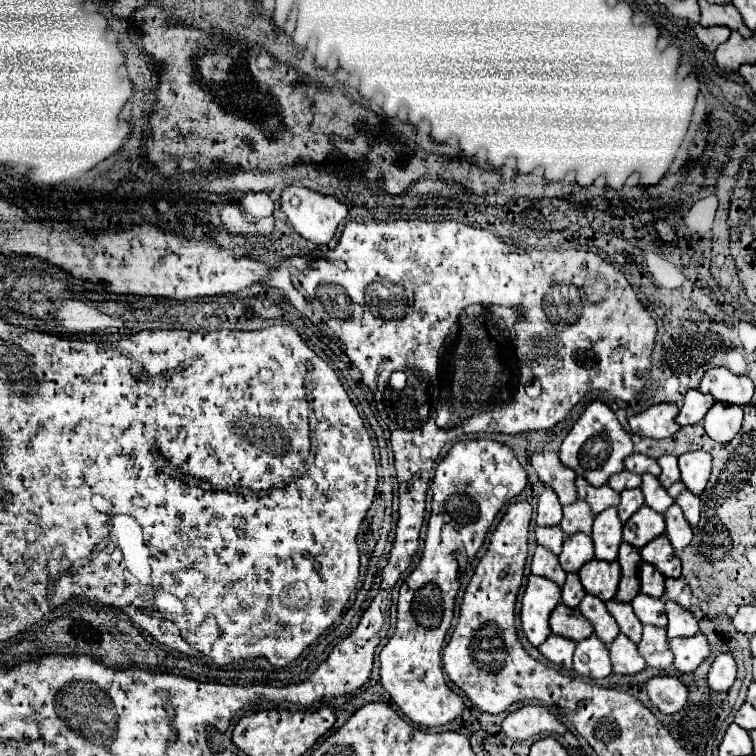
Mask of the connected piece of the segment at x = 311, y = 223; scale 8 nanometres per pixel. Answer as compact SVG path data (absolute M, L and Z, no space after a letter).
M302 186L284 188L282 198L280 198L280 206L282 206L282 212L286 214L288 222L294 226L294 230L302 238L306 238L314 244L328 244L332 240L336 228L340 226L340 222L344 222L348 218L348 208L342 202L338 202L332 196L324 196L324 194L312 192Z

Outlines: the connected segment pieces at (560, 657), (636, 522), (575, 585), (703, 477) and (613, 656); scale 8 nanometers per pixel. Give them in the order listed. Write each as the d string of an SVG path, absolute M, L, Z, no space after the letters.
M550 634L540 646L540 654L544 658L548 658L550 662L566 668L566 670L572 670L572 654L574 654L574 648L576 648L576 642L572 640L566 640L562 636L556 636L556 634Z
M648 506L640 508L640 512L636 512L624 524L624 542L632 544L638 550L660 534L664 534L664 516L650 510Z
M568 574L564 586L562 586L562 602L568 606L568 608L576 608L580 604L580 600L584 598L584 588L580 584L580 578L578 574Z
M686 452L678 458L680 464L680 476L682 482L688 486L688 490L696 496L700 496L706 488L708 476L710 476L710 468L712 468L712 456L708 456L708 452Z
M618 634L608 650L614 674L638 674L646 668L642 656L636 650L636 644L632 644L624 634Z

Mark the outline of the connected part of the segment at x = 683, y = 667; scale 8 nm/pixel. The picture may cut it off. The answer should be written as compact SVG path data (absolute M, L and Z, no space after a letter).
M700 632L692 638L670 640L670 650L674 654L674 668L678 674L694 672L710 654L706 636Z

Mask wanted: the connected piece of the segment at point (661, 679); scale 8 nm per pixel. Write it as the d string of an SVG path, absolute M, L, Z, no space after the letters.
M656 676L646 682L650 702L662 714L676 714L688 698L688 688L676 676Z

